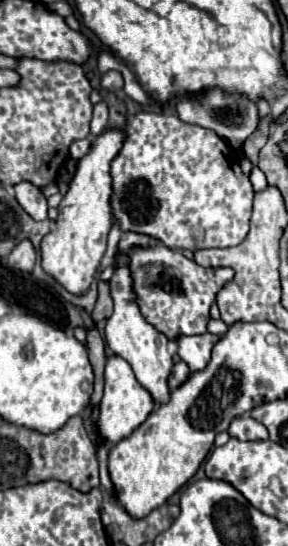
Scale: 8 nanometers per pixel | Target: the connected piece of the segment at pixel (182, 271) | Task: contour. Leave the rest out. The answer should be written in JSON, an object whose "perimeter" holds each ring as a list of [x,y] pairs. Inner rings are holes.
{"perimeter":[[[167,246],[157,248],[137,248],[131,256],[131,272],[133,284],[137,292],[137,304],[141,314],[153,324],[159,332],[163,332],[169,340],[179,334],[205,334],[205,320],[209,320],[209,308],[215,302],[215,294],[219,288],[233,278],[233,270],[229,268],[203,268],[195,264],[191,258],[185,258],[181,252],[173,252]],[[165,274],[167,284],[161,284],[159,278]],[[171,284],[177,284],[177,290],[169,290]]]}

